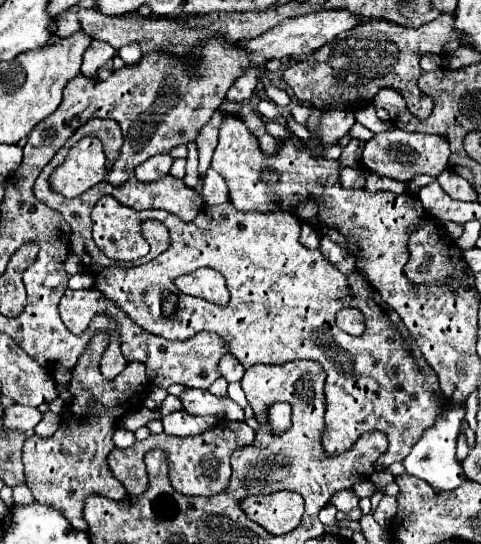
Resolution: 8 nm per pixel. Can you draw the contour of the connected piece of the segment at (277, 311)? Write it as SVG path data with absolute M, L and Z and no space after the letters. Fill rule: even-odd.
M102 196L102 200L92 210L94 242L112 260L138 260L150 250L140 230L140 224L146 220L158 220L168 228L172 240L170 248L148 264L134 268L106 268L94 276L94 288L108 294L108 298L116 302L138 326L168 340L188 340L202 330L222 334L222 338L230 342L230 352L240 360L244 368L250 368L254 364L284 364L288 360L316 360L328 376L324 412L326 428L322 432L322 448L326 456L342 454L350 450L364 432L380 430L388 436L388 450L382 454L382 458L376 460L374 470L384 470L390 464L404 460L422 432L434 424L434 414L438 414L438 406L442 406L438 376L422 358L422 352L418 350L404 322L398 318L398 314L394 314L394 310L390 310L390 306L386 306L386 302L382 302L380 294L370 288L364 278L358 276L358 272L344 276L336 266L326 262L320 250L304 248L298 240L300 224L294 214L283 211L238 211L230 202L226 202L220 206L210 206L210 214L206 210L198 212L198 218L194 222L184 224L178 222L174 214L166 214L164 210L126 210L126 206L118 206L114 198ZM200 266L208 266L226 278L232 296L226 308L186 296L176 290L174 280L182 274L192 274ZM160 294L178 296L176 310L168 316L162 314ZM344 300L346 306L354 306L366 316L366 334L362 334L360 338L348 336L346 332L338 330L338 326L334 326L334 318L338 310L344 308Z

